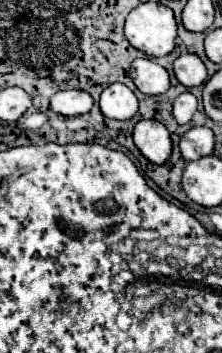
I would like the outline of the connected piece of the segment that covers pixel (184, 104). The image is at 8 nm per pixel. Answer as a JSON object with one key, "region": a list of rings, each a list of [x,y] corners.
{"region":[[[189,91],[181,93],[173,101],[173,117],[177,119],[177,123],[189,123],[195,111],[197,111],[197,99]]]}

